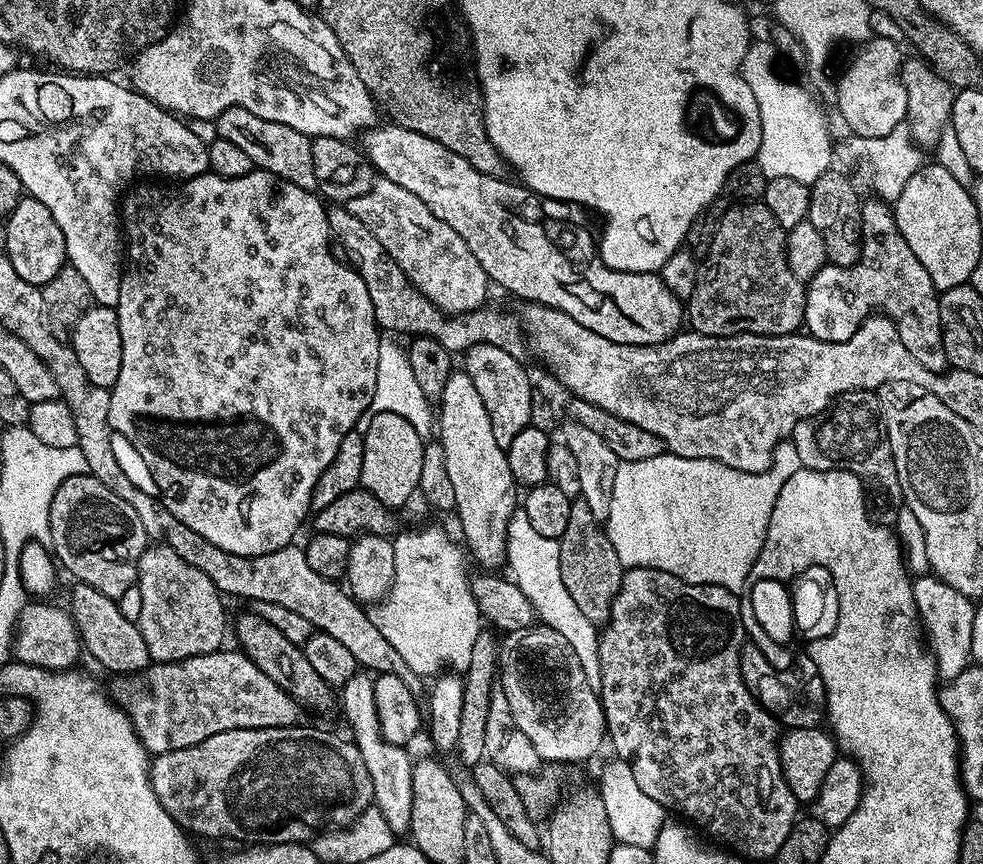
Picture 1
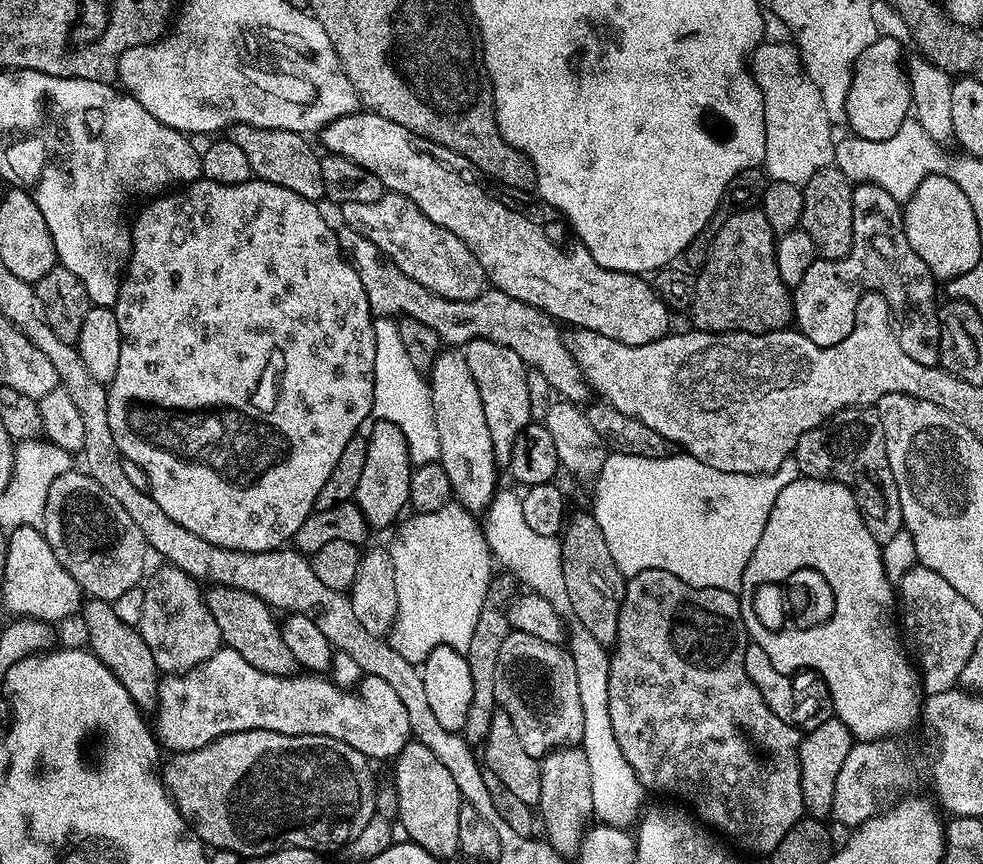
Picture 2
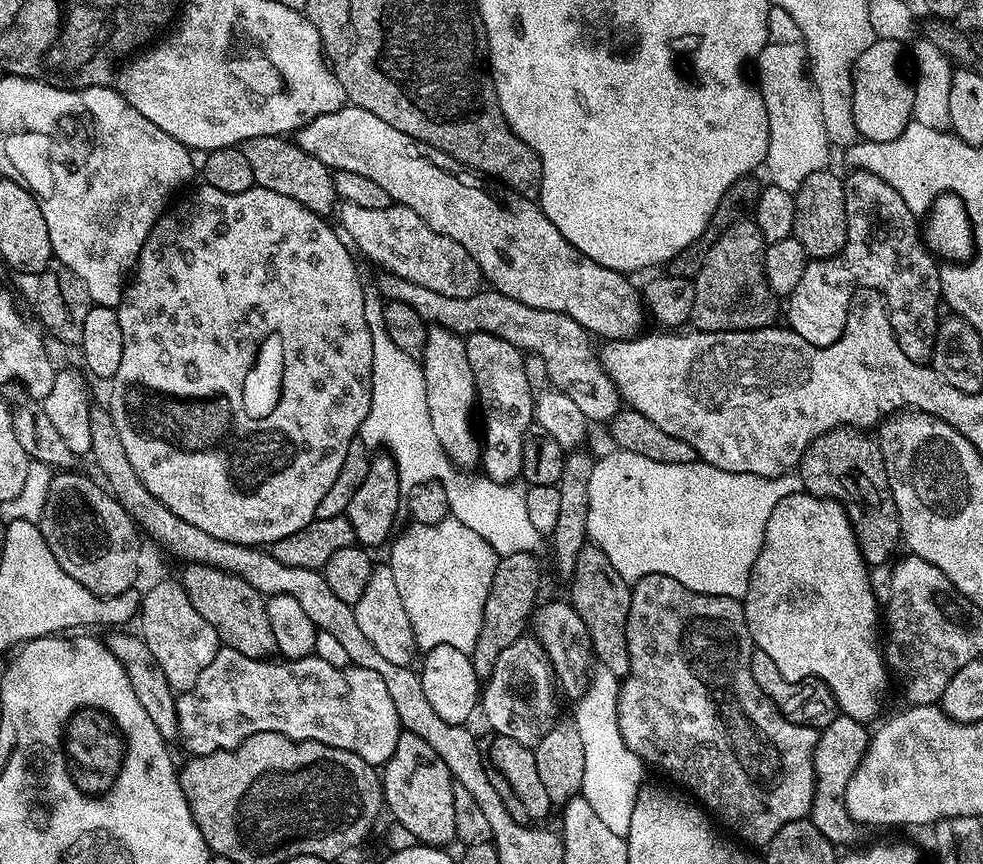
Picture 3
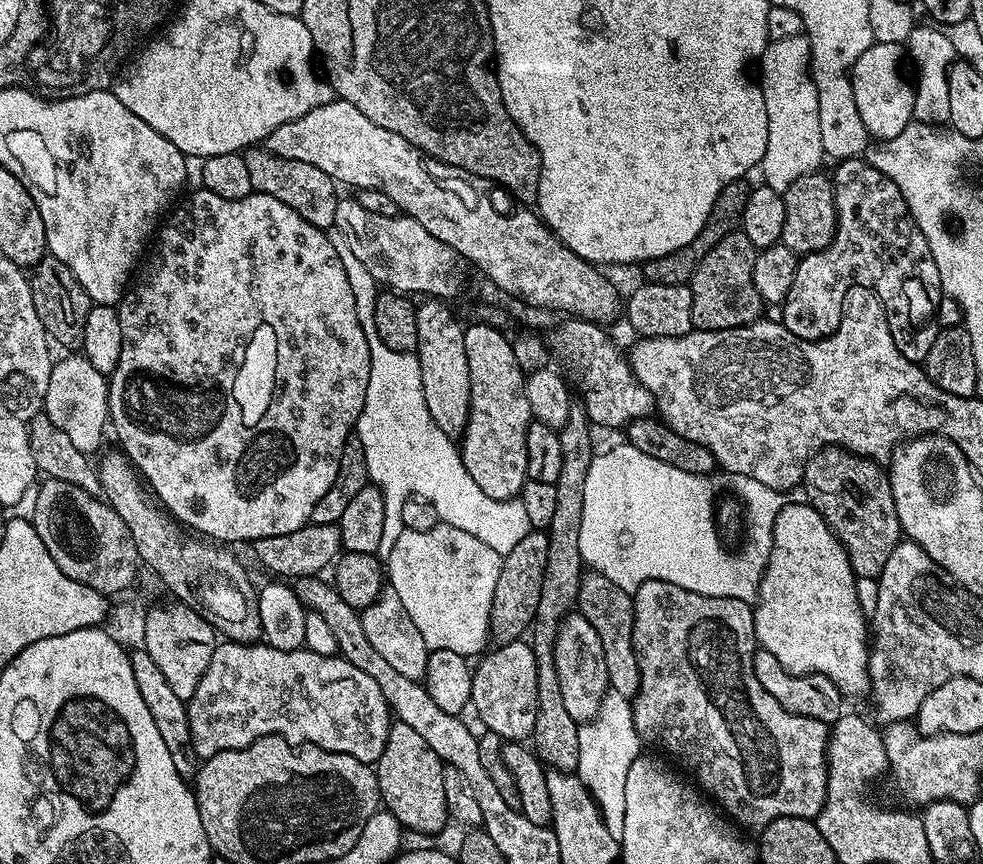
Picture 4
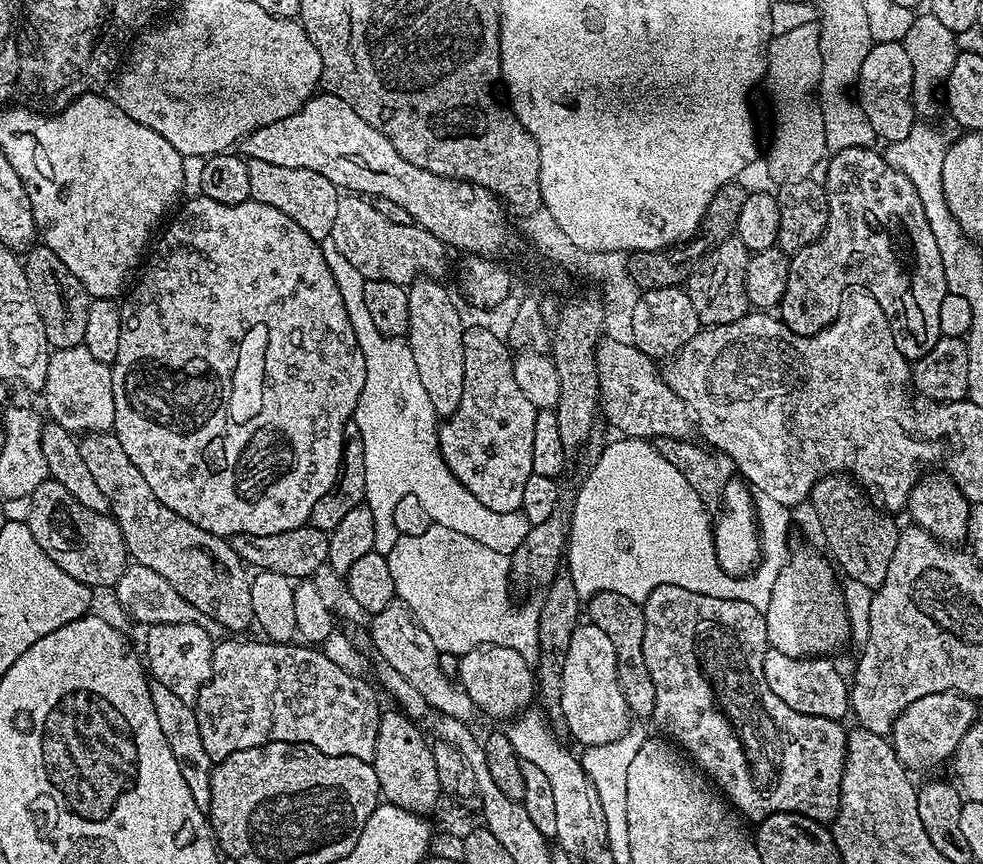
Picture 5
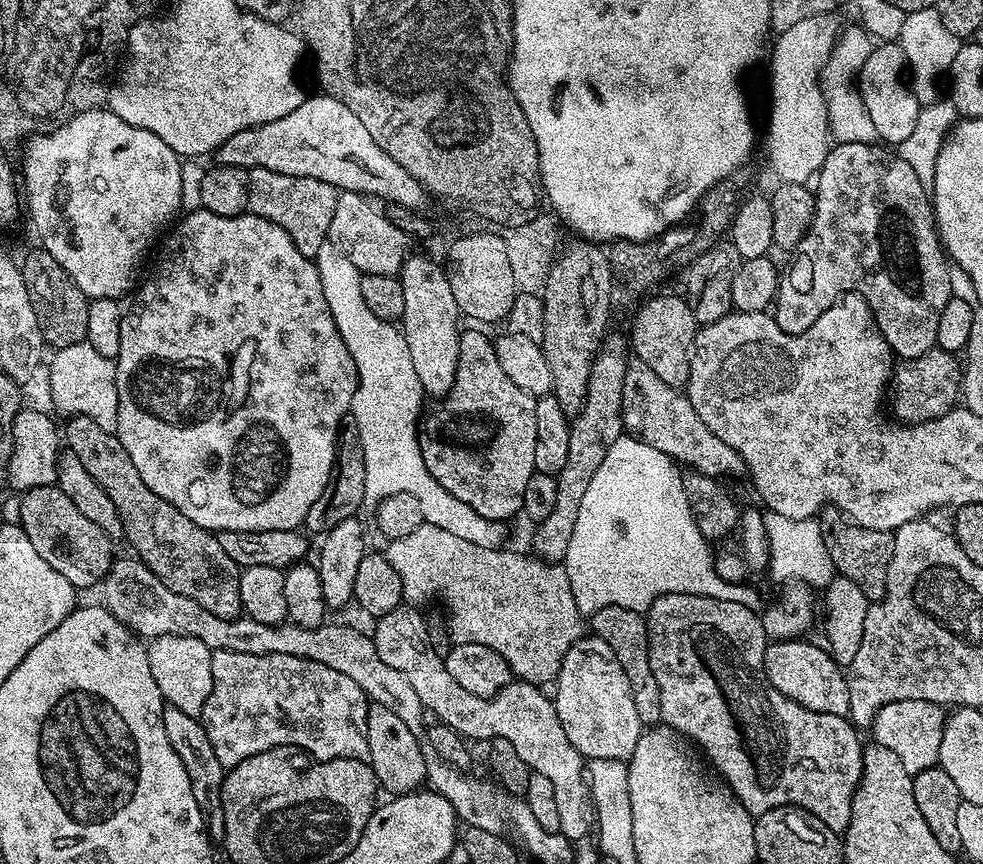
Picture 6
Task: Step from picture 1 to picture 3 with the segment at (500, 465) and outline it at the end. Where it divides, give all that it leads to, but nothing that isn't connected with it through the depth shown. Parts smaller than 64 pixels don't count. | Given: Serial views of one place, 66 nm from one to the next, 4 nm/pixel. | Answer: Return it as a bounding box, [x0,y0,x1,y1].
[422,327,482,470]

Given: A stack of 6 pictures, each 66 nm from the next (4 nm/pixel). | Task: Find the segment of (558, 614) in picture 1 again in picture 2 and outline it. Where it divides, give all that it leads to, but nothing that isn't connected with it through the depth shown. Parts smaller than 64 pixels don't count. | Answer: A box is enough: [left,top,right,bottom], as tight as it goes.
[482,491,642,829]

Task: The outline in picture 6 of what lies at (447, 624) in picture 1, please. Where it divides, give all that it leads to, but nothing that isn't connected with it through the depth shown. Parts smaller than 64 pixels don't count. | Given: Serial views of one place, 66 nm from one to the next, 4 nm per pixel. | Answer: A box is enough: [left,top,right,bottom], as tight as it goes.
[386,523,586,686]

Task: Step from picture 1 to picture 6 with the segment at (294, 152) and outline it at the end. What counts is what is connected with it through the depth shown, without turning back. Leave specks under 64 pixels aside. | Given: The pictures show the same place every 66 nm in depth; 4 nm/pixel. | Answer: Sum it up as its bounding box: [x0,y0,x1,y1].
[248,168,340,258]

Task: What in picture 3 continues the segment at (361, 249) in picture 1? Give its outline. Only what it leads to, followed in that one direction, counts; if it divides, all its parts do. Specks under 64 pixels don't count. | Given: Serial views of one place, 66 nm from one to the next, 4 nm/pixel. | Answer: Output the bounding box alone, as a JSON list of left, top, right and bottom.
[374,270,621,422]

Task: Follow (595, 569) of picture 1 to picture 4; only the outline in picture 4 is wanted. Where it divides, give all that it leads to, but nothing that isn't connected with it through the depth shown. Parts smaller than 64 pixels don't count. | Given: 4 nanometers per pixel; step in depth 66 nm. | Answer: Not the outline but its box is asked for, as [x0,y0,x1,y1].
[576,571,640,702]

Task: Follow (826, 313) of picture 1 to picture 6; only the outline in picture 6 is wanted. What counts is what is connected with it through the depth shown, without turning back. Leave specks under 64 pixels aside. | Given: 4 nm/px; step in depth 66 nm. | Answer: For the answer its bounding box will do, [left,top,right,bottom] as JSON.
[774,142,953,360]

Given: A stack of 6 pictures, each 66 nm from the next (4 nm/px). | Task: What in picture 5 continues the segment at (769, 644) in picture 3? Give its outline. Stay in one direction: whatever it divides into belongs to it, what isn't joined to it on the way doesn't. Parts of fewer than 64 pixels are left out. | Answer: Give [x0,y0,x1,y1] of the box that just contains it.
[764,551,848,658]

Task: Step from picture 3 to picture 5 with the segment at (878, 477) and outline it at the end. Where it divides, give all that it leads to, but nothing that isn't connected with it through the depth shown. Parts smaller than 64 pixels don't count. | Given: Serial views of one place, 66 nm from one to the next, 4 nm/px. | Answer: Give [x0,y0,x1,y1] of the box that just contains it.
[810,474,900,590]

